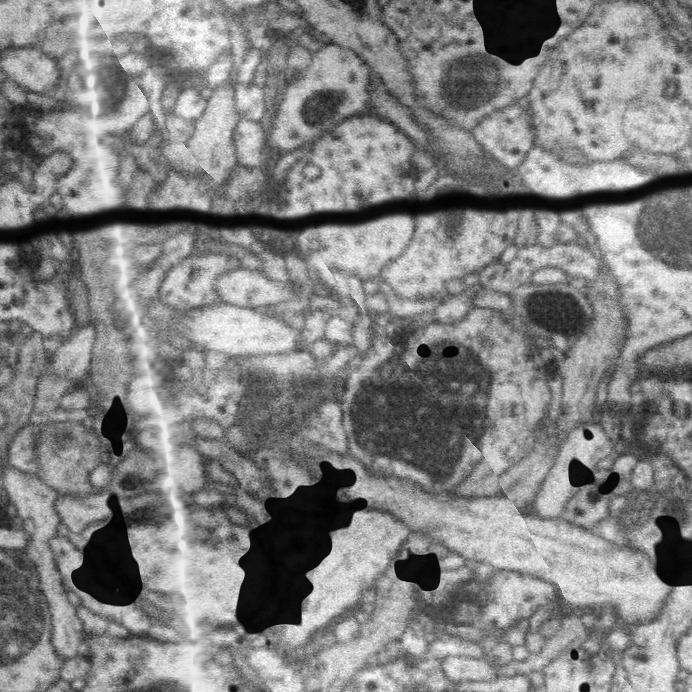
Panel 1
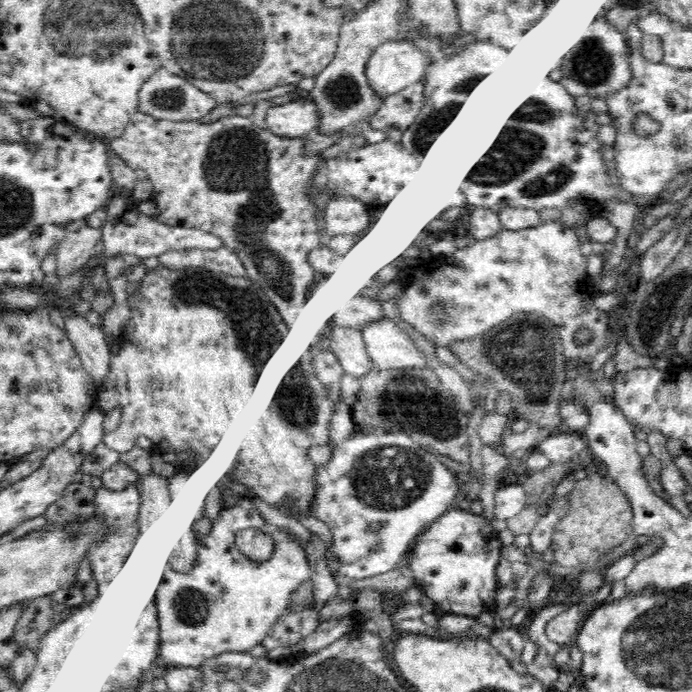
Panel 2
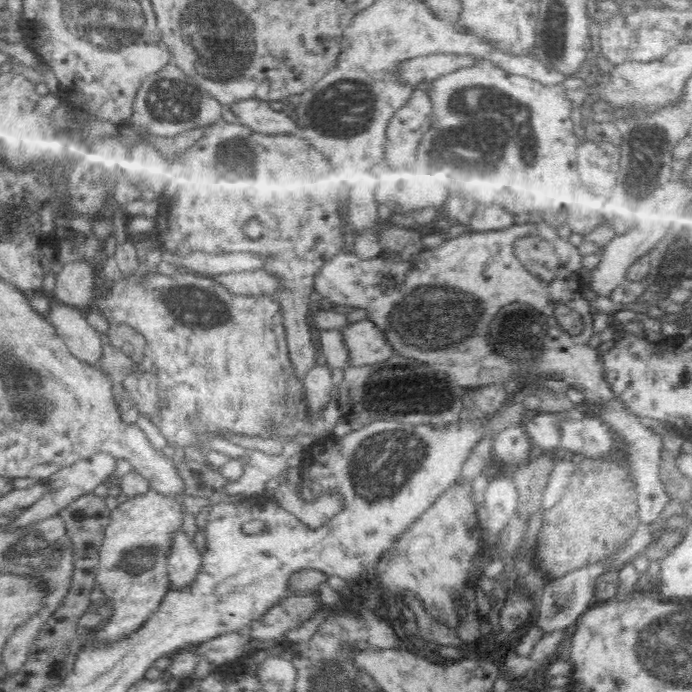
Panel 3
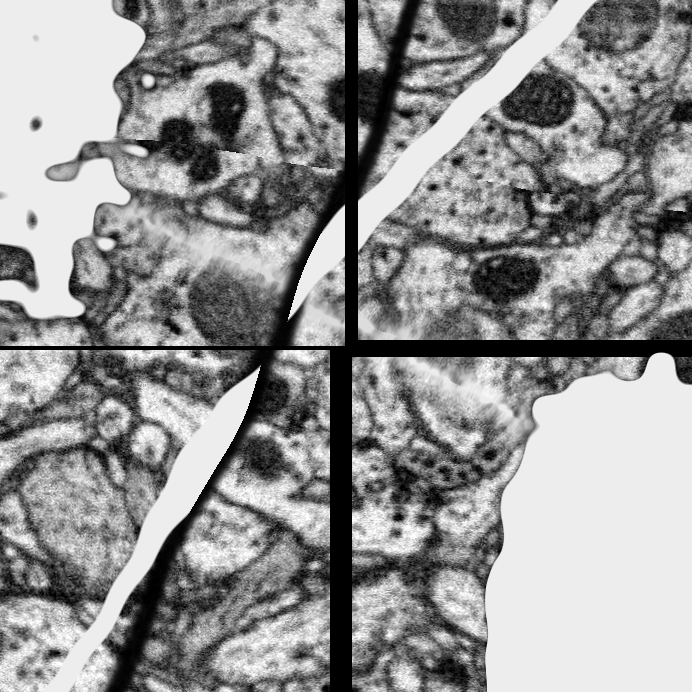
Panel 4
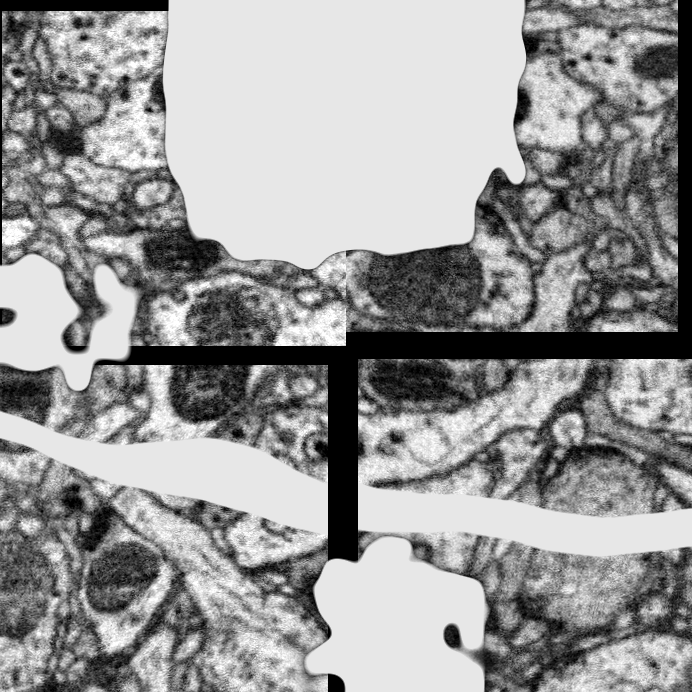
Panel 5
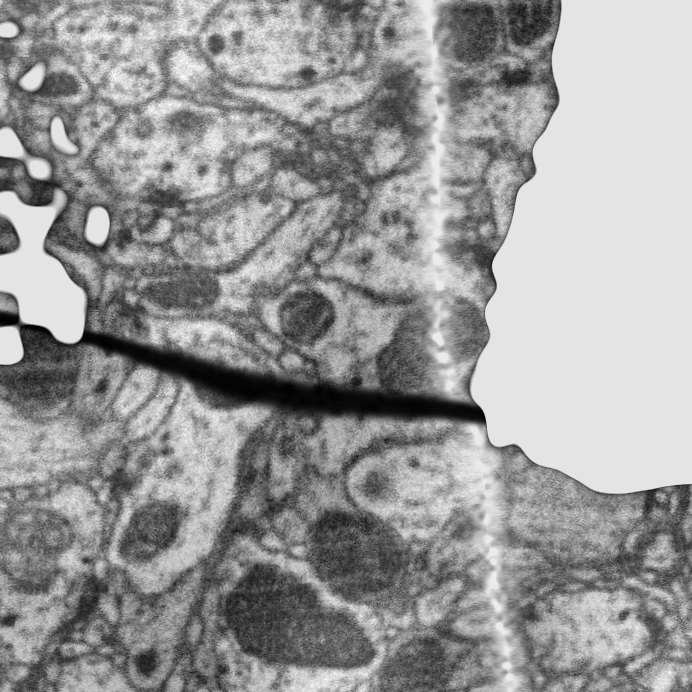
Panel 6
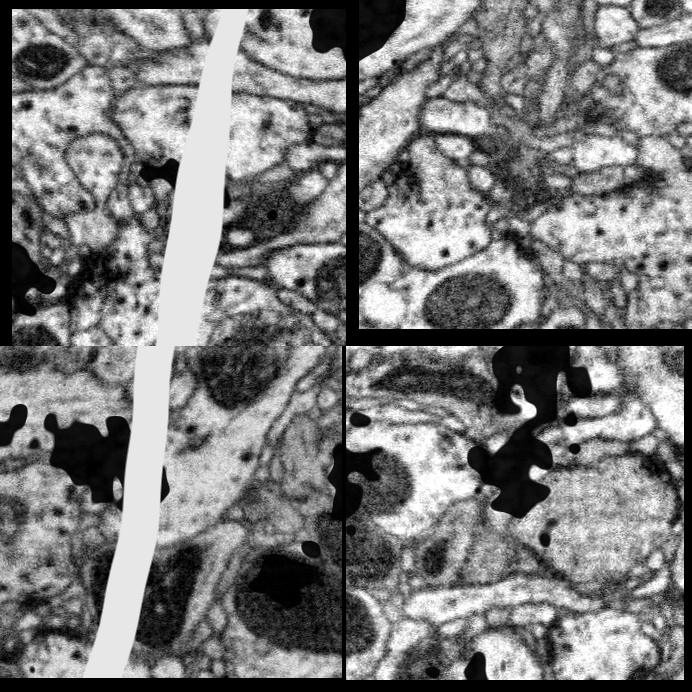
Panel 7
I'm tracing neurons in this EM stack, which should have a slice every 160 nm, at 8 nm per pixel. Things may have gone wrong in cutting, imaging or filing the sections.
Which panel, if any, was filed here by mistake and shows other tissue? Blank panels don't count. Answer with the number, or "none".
none

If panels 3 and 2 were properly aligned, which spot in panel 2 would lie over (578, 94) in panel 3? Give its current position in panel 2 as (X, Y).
(614, 96)

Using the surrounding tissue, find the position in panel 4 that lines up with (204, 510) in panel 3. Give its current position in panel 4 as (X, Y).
(482, 510)

